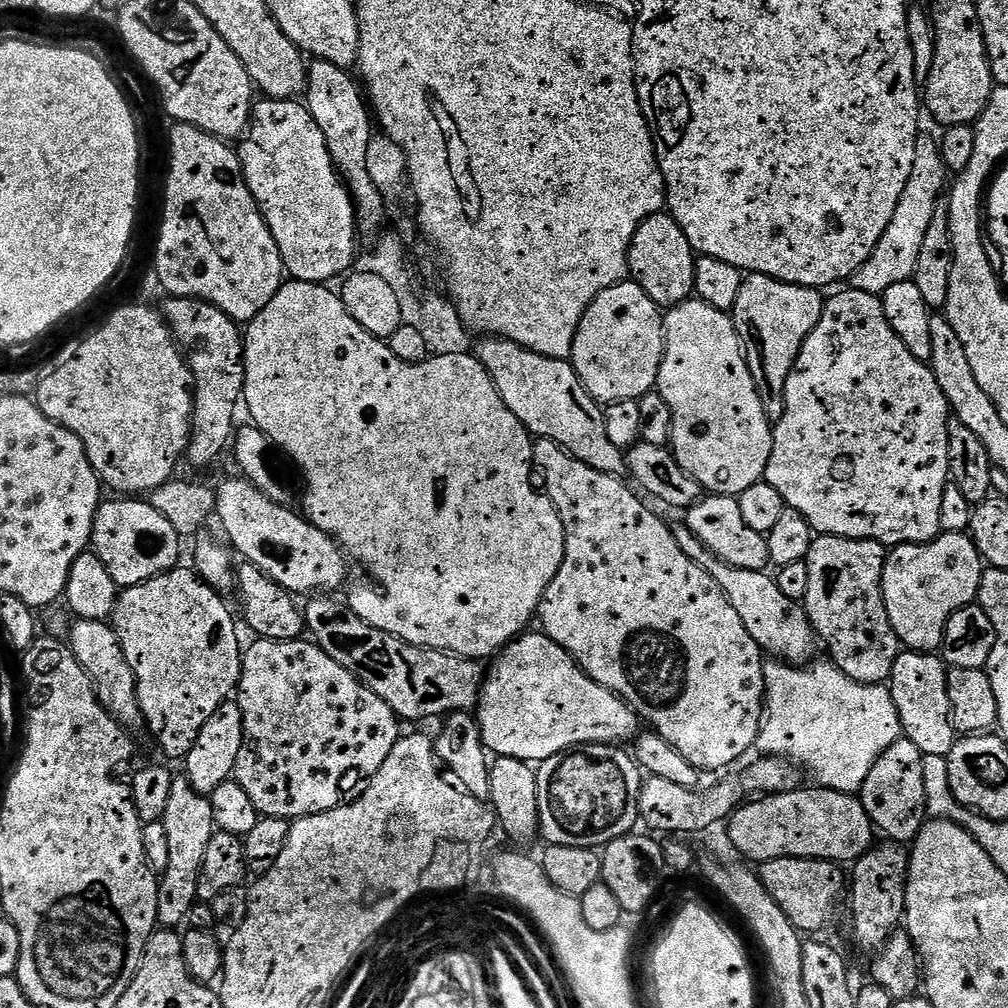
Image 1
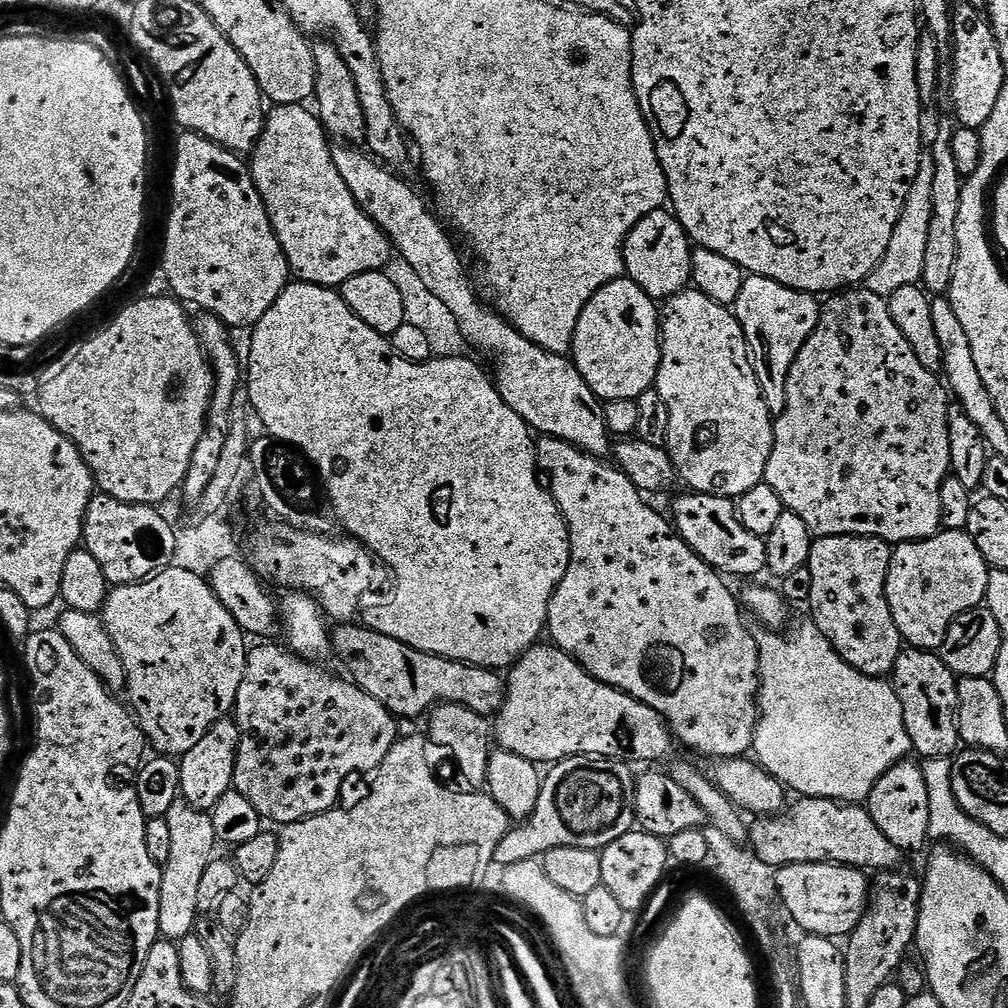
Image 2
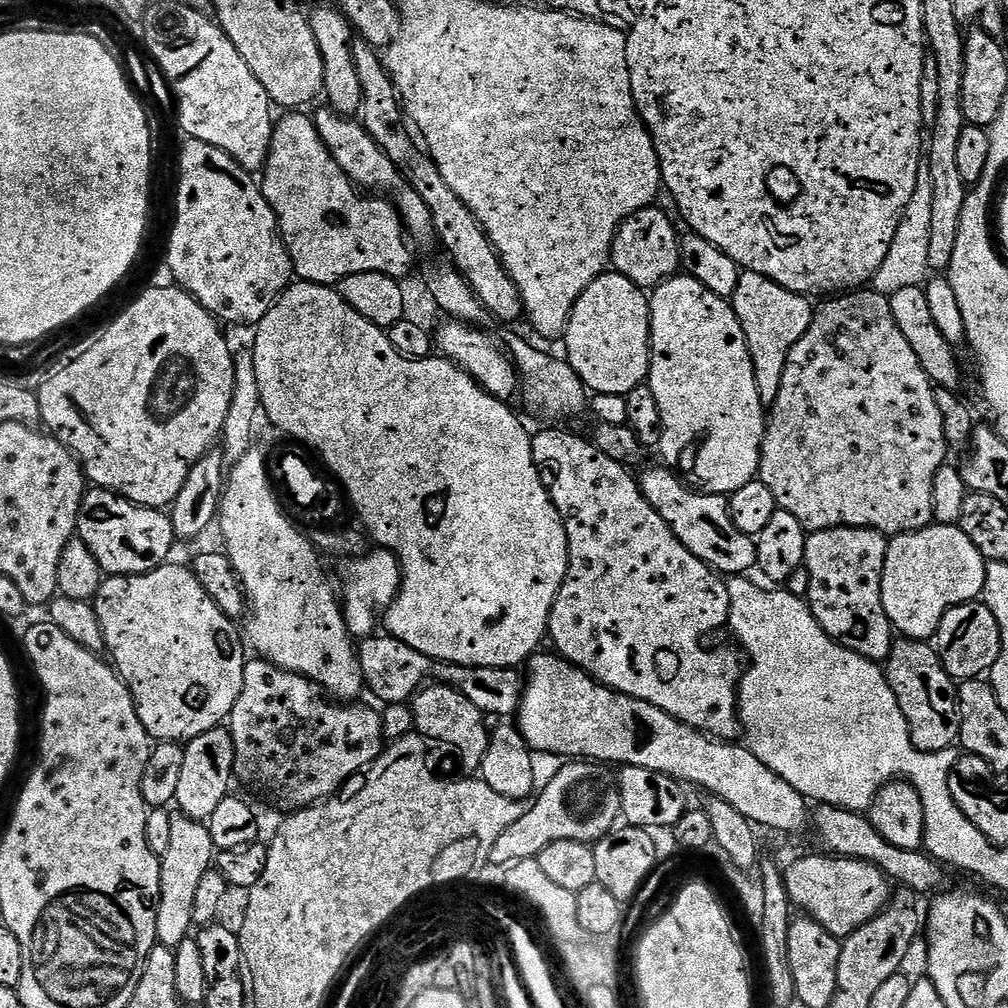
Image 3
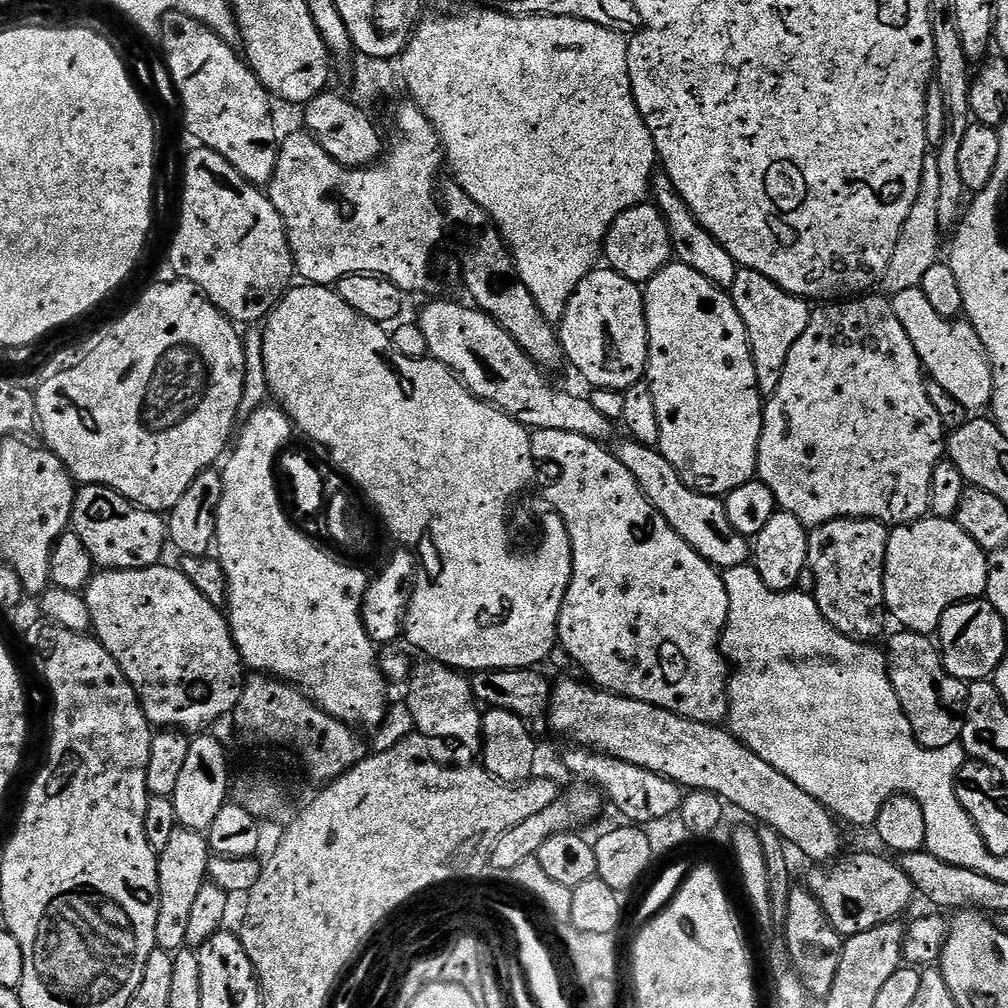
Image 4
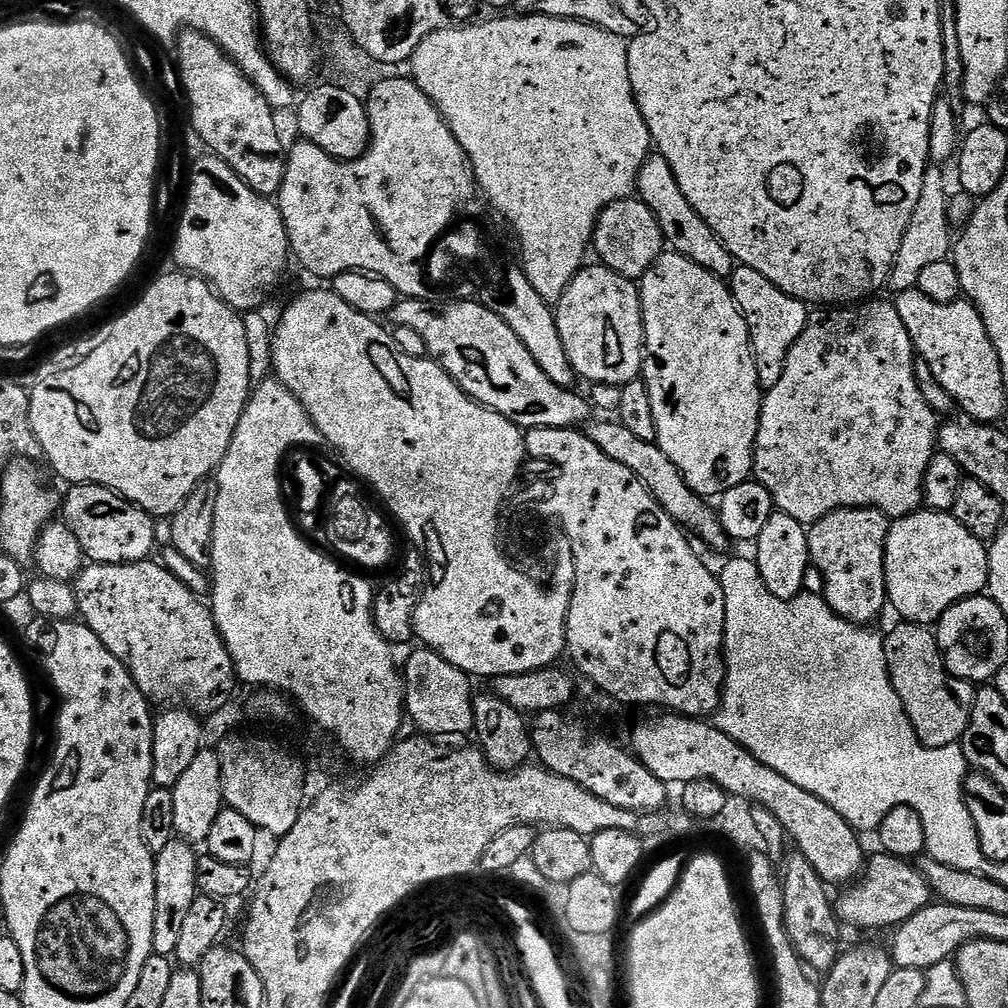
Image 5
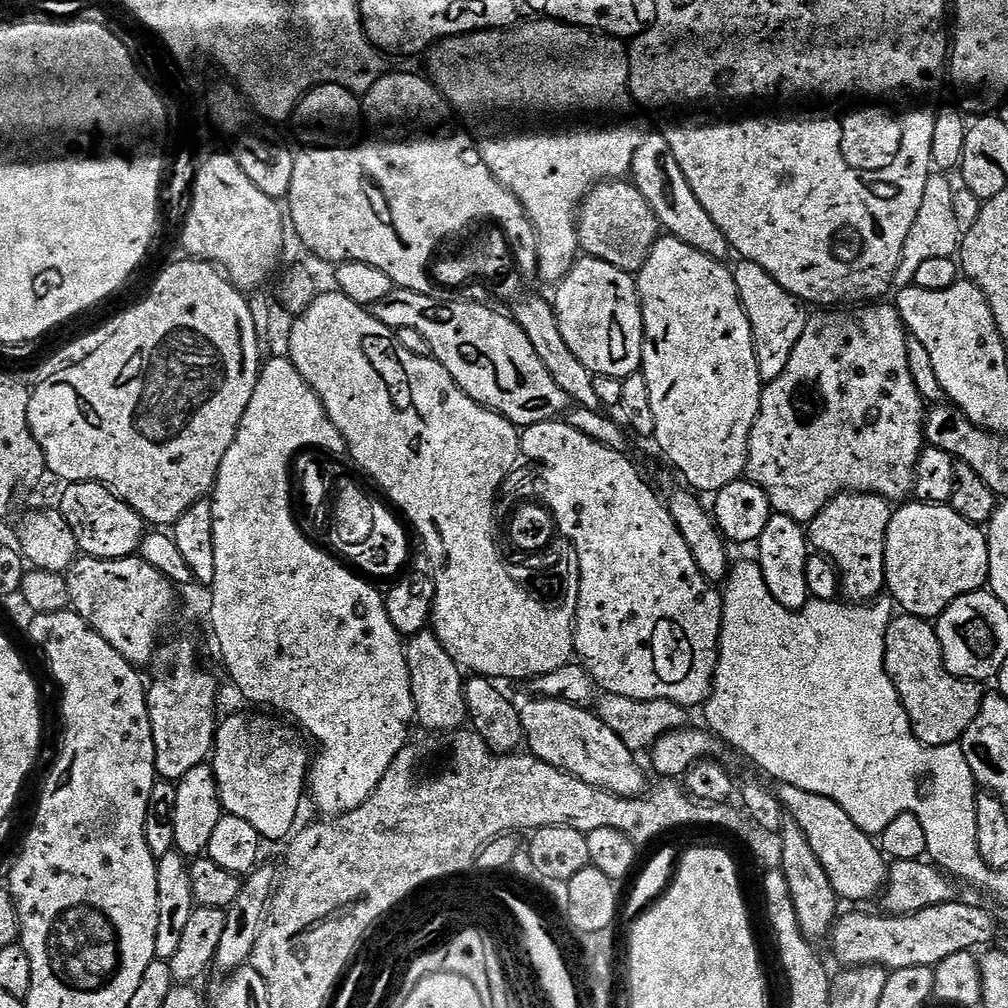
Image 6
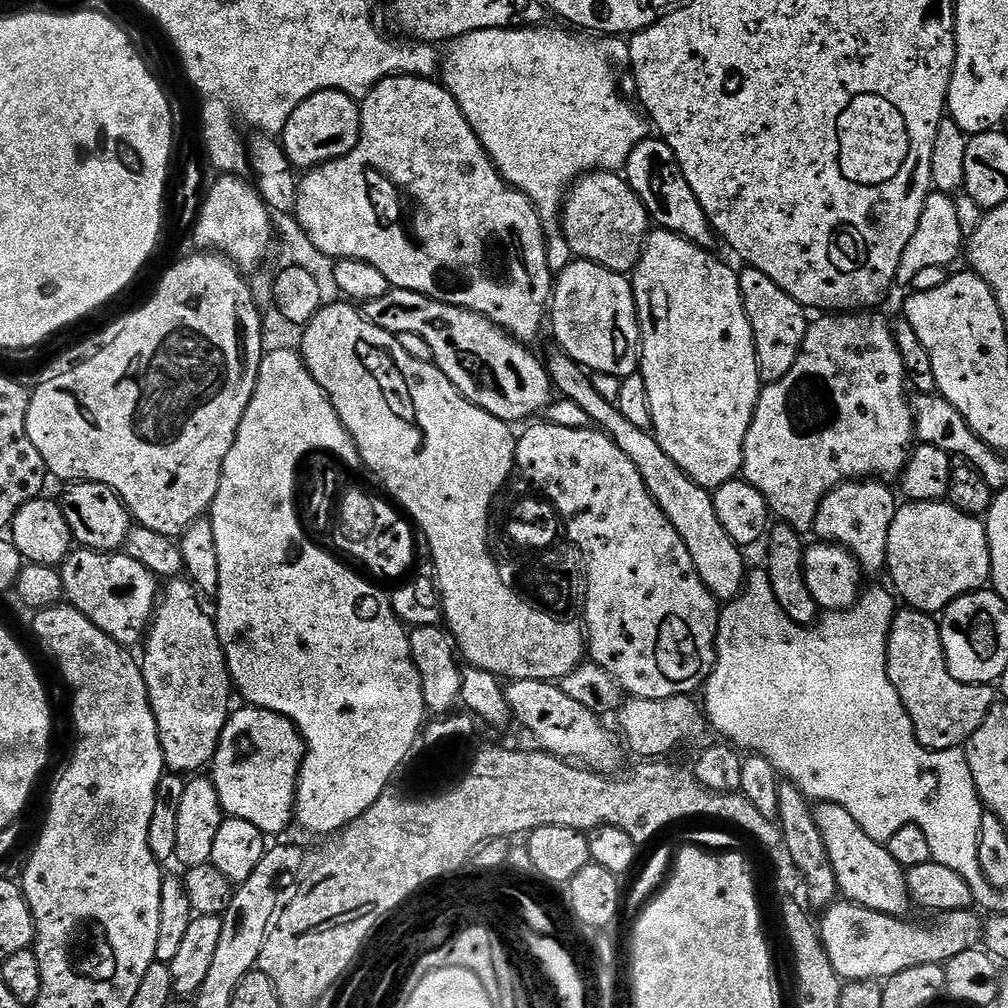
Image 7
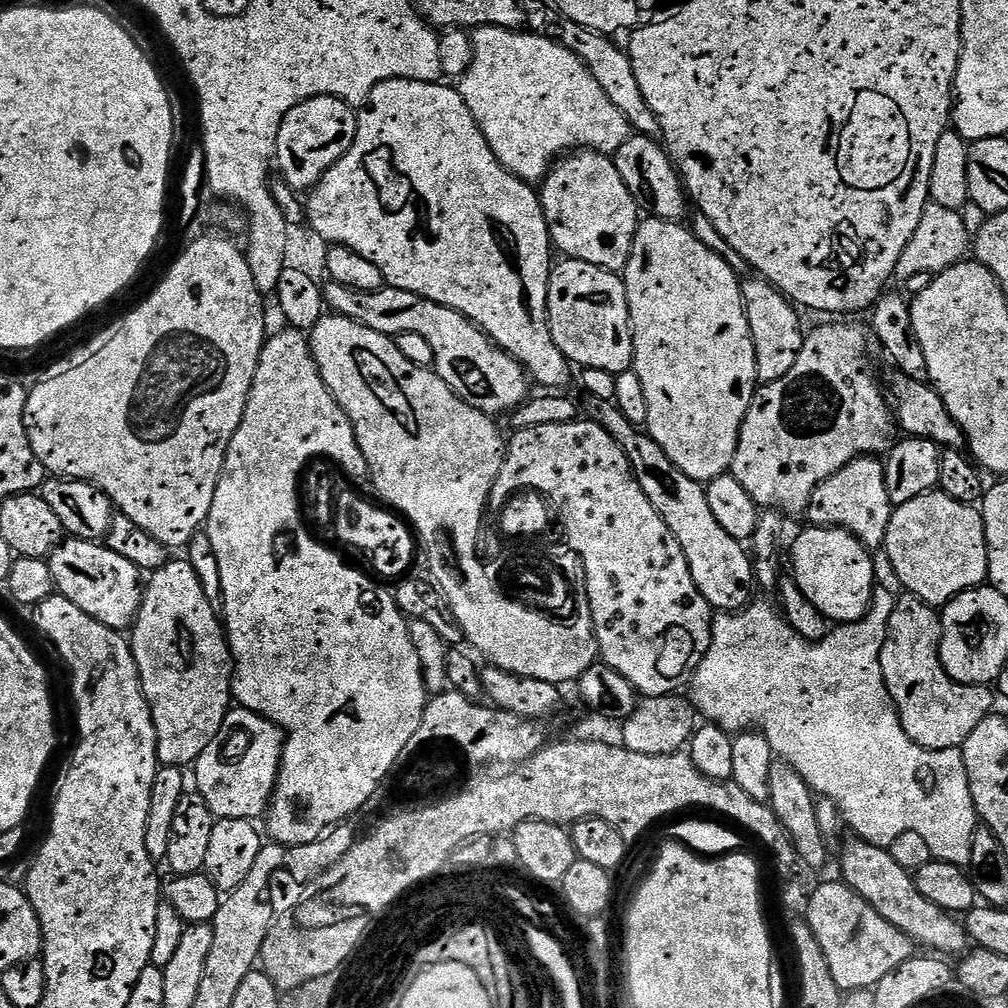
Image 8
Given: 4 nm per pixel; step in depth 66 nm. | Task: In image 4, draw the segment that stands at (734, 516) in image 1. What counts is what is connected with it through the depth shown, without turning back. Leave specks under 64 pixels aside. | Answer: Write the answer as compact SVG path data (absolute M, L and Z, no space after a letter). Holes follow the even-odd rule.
M624 438L614 454L644 491L645 498L666 518L666 522L687 544L692 547L707 564L717 570L733 568L739 564L749 563L750 540L749 537L738 534L734 526L730 526L730 518L726 518L724 500L715 496L703 496L693 488L681 484L680 476L666 462L666 458L656 448L647 448L631 438Z

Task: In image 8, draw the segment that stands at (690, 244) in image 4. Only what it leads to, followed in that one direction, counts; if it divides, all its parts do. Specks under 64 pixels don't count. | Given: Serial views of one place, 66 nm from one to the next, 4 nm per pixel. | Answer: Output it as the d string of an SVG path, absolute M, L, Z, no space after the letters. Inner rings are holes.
M633 134L622 147L614 154L618 172L622 174L622 180L626 182L626 186L630 190L637 202L645 209L649 208L651 215L657 220L674 220L683 221L684 215L688 212L688 204L690 208L690 200L686 195L686 189L681 181L680 174L676 170L676 165L672 163L671 156L668 155L665 145L659 139L651 140L648 134Z

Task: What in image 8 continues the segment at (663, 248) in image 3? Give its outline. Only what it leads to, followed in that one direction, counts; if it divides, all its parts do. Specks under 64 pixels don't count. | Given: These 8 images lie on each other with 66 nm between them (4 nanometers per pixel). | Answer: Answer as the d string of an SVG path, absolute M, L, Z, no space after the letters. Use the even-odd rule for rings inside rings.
M591 150L565 155L544 177L539 194L553 245L561 248L565 257L623 273L642 212L611 155Z

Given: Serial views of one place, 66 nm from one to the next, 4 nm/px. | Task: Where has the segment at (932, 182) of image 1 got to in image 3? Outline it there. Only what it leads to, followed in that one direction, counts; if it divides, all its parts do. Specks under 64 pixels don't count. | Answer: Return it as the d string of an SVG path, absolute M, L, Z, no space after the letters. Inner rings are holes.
M921 162L918 166L918 182L914 186L914 194L910 194L910 202L900 219L898 234L894 234L894 242L890 242L890 254L886 254L882 266L872 276L871 291L891 298L898 290L919 288L929 279L930 269L930 217L932 216L933 188L930 186L930 166Z

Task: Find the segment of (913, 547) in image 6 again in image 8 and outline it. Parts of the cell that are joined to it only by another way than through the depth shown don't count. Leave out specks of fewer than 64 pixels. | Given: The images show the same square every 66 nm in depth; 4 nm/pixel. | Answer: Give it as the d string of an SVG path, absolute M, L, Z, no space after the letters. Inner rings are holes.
M943 490L895 505L883 551L888 552L903 591L933 606L945 606L954 597L969 588L979 588L988 580L984 513L979 507L958 502Z

